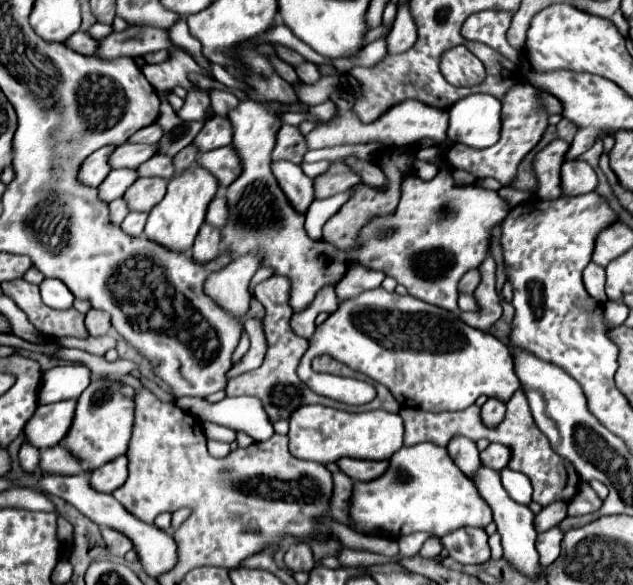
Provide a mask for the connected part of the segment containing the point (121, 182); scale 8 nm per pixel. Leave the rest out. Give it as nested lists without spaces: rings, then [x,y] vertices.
[[[114,169],[104,183],[98,187],[100,191],[100,199],[104,199],[106,203],[110,203],[112,199],[118,199],[124,195],[124,191],[138,179],[140,175],[136,175],[136,169]]]

